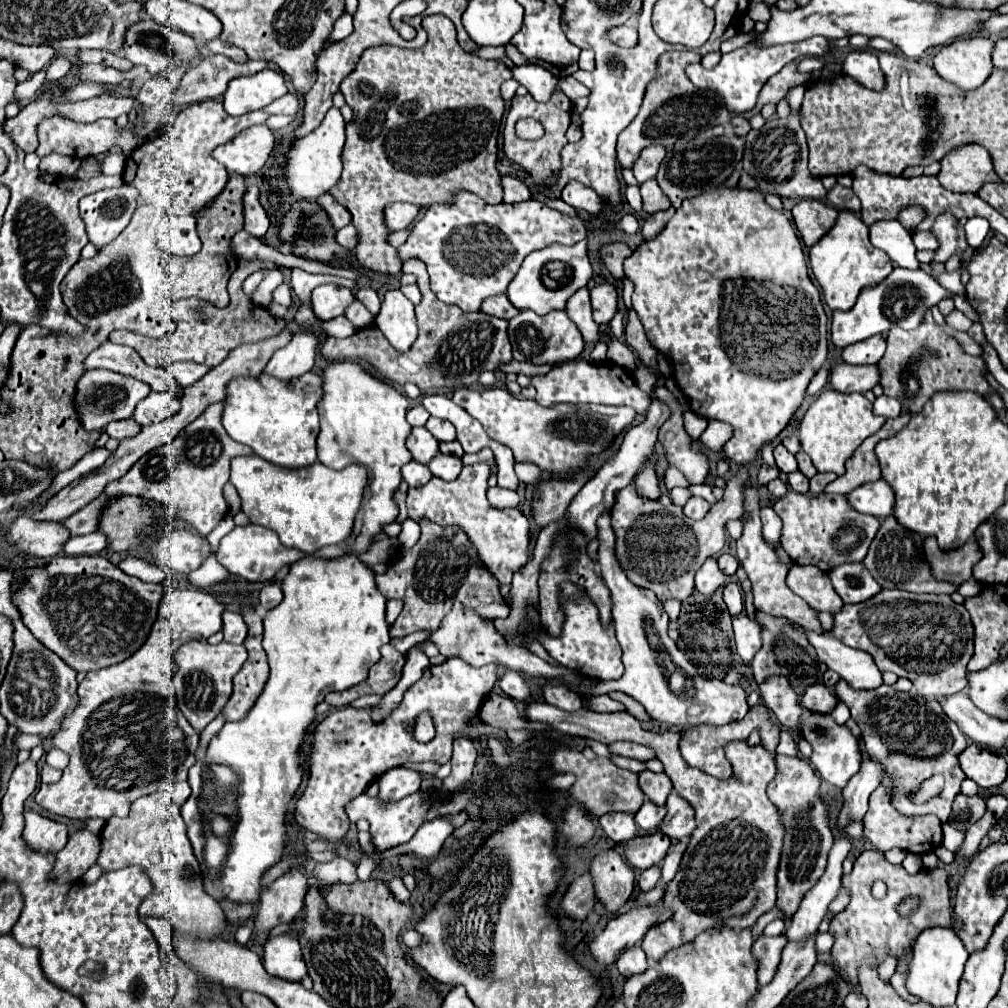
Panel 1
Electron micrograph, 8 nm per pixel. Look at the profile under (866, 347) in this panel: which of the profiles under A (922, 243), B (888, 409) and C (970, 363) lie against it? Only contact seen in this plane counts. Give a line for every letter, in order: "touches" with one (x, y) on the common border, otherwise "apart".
A: apart
B: apart
C: touches (884, 351)

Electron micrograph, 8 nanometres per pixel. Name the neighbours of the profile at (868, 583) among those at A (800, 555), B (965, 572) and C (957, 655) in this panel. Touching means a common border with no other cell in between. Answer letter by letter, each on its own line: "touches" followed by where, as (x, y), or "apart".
A: touches (843, 562)
B: apart
C: touches (865, 600)

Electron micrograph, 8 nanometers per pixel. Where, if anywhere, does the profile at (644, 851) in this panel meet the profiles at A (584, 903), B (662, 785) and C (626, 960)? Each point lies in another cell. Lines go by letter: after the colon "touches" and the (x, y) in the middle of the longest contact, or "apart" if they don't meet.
A: apart
B: apart
C: apart

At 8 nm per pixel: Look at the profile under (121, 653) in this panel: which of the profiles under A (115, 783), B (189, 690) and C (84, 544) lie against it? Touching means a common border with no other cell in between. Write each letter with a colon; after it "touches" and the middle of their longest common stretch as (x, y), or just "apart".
A: touches (140, 645)
B: apart
C: touches (79, 554)

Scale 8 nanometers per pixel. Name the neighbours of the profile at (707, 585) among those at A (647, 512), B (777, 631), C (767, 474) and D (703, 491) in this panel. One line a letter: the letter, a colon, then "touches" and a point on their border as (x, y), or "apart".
A: touches (698, 569)
B: apart
C: apart
D: apart

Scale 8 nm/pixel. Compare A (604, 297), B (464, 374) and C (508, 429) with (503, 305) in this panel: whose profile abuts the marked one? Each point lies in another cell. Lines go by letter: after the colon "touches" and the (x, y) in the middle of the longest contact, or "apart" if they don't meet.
A: apart
B: touches (494, 315)
C: apart

